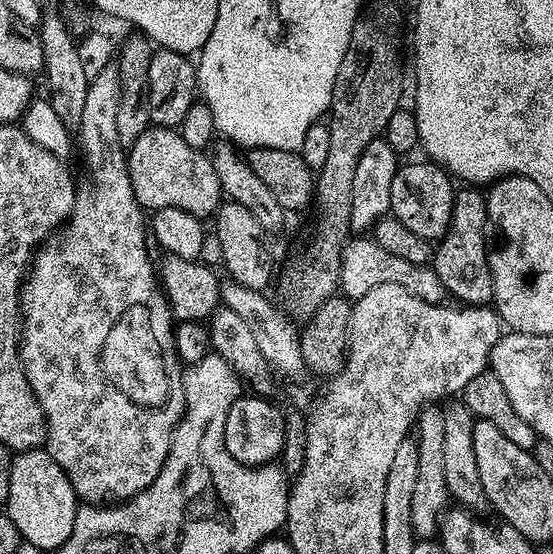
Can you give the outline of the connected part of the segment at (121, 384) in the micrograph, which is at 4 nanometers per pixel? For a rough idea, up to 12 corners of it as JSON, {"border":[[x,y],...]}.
{"border":[[91,78],[88,183],[20,288],[20,362],[84,504],[184,415],[172,310]]}

